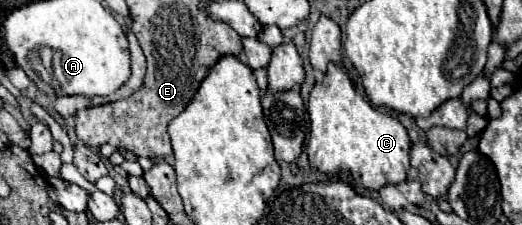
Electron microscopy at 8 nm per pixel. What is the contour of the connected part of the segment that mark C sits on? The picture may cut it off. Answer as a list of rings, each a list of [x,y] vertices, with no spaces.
[[[329,64],[323,80],[309,94],[309,162],[325,172],[335,174],[349,170],[361,174],[361,184],[369,190],[379,190],[385,184],[399,184],[409,170],[411,140],[405,126],[391,114],[379,112],[363,94],[355,90],[351,72],[343,64]]]

